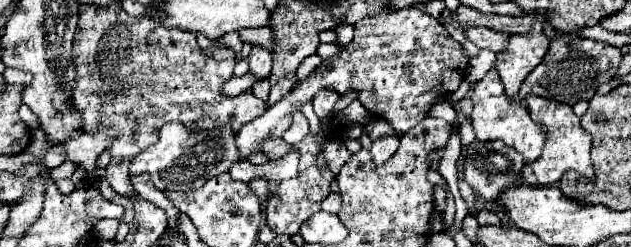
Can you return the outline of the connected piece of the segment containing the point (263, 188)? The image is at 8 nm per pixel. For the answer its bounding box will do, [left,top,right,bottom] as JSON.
[247,179,271,203]

